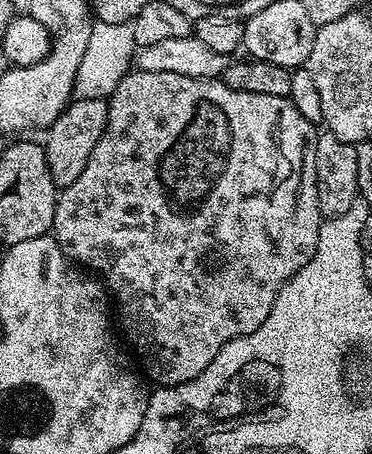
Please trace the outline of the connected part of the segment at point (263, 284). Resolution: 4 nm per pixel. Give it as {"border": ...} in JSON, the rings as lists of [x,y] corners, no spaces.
{"border":[[[133,68],[120,80],[118,87],[114,87],[107,103],[105,131],[91,152],[82,175],[59,190],[50,233],[69,262],[91,271],[106,286],[115,312],[116,309],[120,312],[119,328],[122,333],[124,328],[130,349],[132,344],[131,352],[140,356],[139,368],[143,376],[149,382],[152,380],[151,384],[156,387],[181,385],[202,375],[202,371],[210,367],[214,355],[218,355],[226,343],[242,335],[250,335],[250,331],[258,331],[258,327],[266,323],[266,315],[270,315],[270,307],[274,307],[278,291],[299,269],[310,263],[318,247],[322,220],[318,207],[318,183],[314,175],[314,147],[318,129],[302,119],[298,107],[294,107],[287,97],[250,95],[250,91],[234,91],[226,87],[220,79],[194,79],[190,75],[170,75],[170,71]]]}

